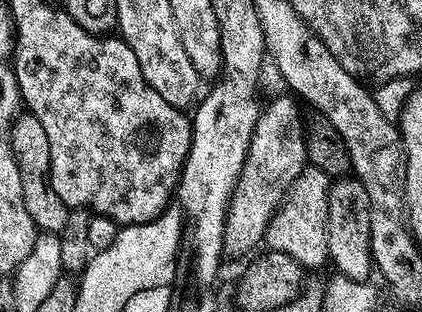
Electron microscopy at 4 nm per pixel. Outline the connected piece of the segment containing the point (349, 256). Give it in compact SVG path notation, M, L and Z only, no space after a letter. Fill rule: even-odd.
M336 177L328 188L328 257L348 279L364 279L373 274L370 237L370 193L355 177Z

